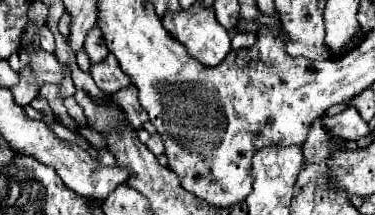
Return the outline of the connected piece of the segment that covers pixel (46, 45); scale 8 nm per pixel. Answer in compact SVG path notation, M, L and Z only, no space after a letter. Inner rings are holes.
M44 25L40 30L40 48L53 54L55 52L54 35L51 33L47 25Z

